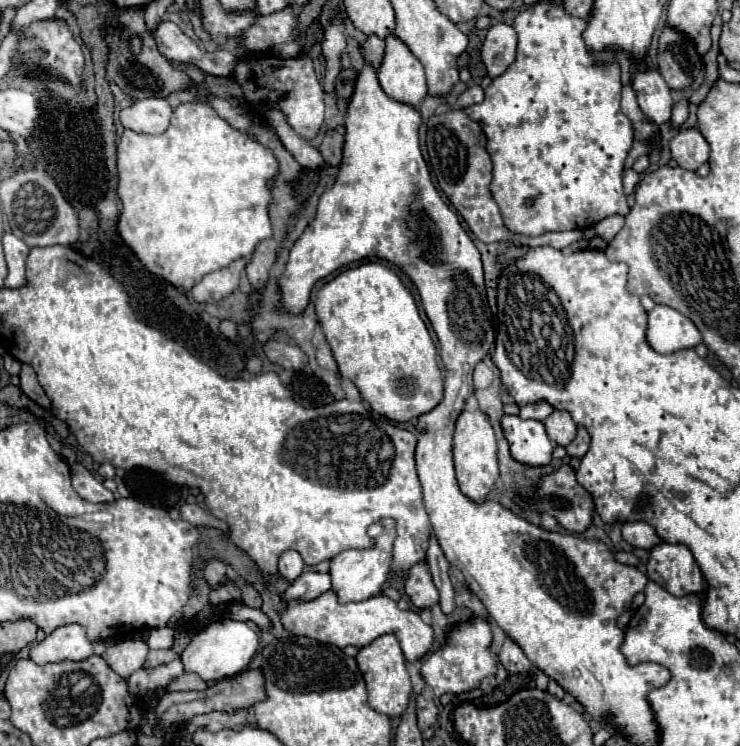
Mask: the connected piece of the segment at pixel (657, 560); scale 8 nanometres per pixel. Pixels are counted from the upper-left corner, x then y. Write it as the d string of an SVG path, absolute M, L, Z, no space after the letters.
M658 543L650 551L648 577L660 583L672 595L700 593L704 589L704 577L686 545Z

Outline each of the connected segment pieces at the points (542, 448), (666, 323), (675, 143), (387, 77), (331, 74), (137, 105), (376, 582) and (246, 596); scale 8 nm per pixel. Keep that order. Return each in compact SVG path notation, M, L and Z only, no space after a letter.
M504 415L502 429L510 443L510 453L516 461L526 465L550 463L554 443L550 441L542 421L520 419L518 415Z
M656 305L648 311L646 341L656 353L674 353L680 349L696 347L702 343L702 335L696 325L680 311L668 305Z
M680 129L670 141L670 151L676 163L690 171L696 171L710 155L710 147L698 129Z
M394 35L386 37L386 53L378 71L378 81L388 97L412 107L418 107L428 95L422 63Z
M334 17L330 27L324 33L322 53L326 57L326 75L324 75L324 93L336 91L336 77L340 73L340 53L346 47L344 23L342 17Z
M150 97L150 99L134 101L130 107L122 109L120 121L130 131L158 135L168 129L170 115L172 115L172 109L166 99Z
M382 519L380 523L374 523L370 527L370 535L376 541L374 549L346 549L338 553L336 557L330 559L330 577L332 577L332 587L330 591L336 593L338 603L348 603L348 601L364 601L376 593L380 593L384 581L390 577L390 565L392 565L392 543L396 537L394 523L392 519Z
M250 583L242 585L242 599L244 599L244 605L248 605L248 607L260 607L262 605L260 593Z

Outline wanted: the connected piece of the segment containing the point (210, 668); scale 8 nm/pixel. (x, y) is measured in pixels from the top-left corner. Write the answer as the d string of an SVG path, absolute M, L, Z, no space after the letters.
M220 619L220 621L212 623L210 627L206 627L204 631L200 631L192 639L192 643L188 643L188 647L182 651L180 657L182 657L186 671L194 671L206 681L216 681L216 679L224 679L224 677L242 673L248 667L256 649L258 649L256 631L252 631L244 621Z

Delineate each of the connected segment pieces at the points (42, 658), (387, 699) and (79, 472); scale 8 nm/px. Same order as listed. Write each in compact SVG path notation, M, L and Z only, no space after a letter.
M64 625L46 635L44 641L30 649L30 659L38 665L62 663L62 661L84 661L92 655L92 643L80 625Z
M382 635L376 641L372 641L368 647L362 647L356 655L356 663L358 663L358 669L364 677L364 681L366 681L370 707L376 713L384 713L388 717L400 717L410 703L412 685L410 685L406 661L404 661L404 655L402 655L402 649L400 649L396 637Z
M76 463L72 467L72 485L76 489L76 493L90 501L90 503L106 503L114 499L114 493L108 491L86 467L82 467L80 463Z

